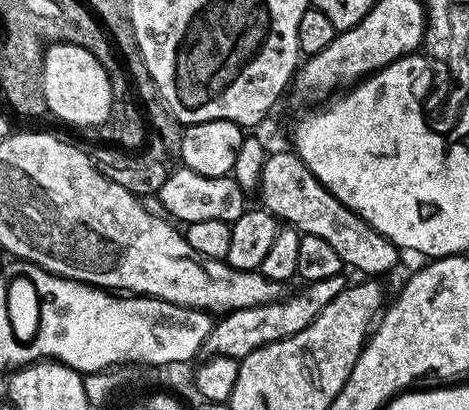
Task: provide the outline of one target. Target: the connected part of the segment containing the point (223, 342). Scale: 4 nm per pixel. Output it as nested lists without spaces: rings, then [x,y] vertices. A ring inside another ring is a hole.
[[[342,274],[332,276],[328,280],[320,280],[303,285],[301,288],[302,295],[299,298],[279,297],[276,302],[269,302],[263,306],[253,306],[252,308],[240,308],[223,313],[217,319],[212,328],[212,332],[208,336],[204,347],[207,355],[228,356],[241,360],[244,356],[248,356],[248,352],[252,352],[256,348],[264,348],[264,344],[272,344],[276,340],[284,340],[288,336],[296,336],[296,332],[300,332],[304,328],[308,328],[308,324],[312,324],[312,320],[316,320],[319,314],[330,301],[337,296],[341,290],[345,290],[348,282],[344,280]]]

